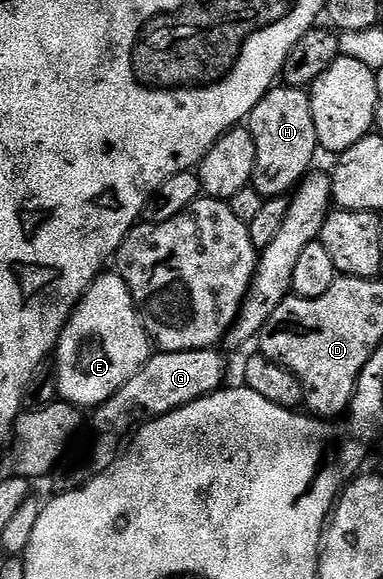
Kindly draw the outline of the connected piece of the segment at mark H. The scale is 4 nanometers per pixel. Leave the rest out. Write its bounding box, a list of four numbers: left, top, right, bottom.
[247,86,319,198]

